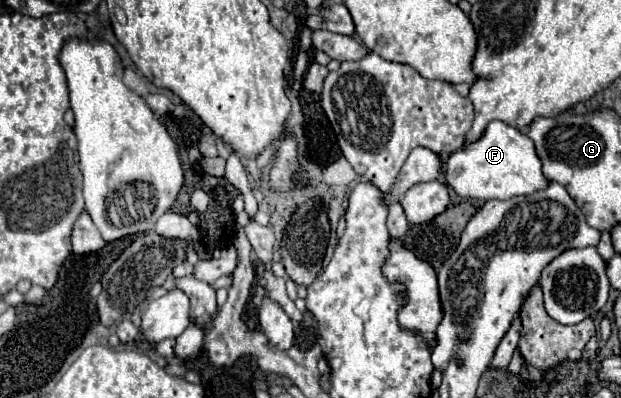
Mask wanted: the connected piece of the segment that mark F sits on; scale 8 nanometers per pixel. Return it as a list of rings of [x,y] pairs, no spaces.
[[[500,120],[490,122],[476,142],[464,142],[464,146],[448,158],[444,174],[446,184],[460,198],[472,200],[506,200],[520,194],[532,194],[548,184],[542,174],[542,164],[532,148],[532,140]]]

